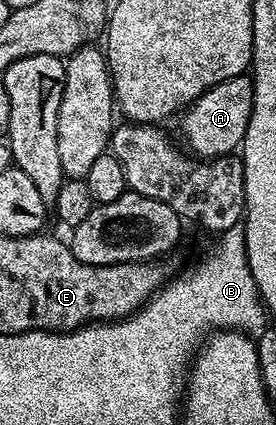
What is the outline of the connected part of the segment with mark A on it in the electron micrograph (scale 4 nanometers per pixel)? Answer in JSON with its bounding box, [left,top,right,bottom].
[179,73,254,160]

